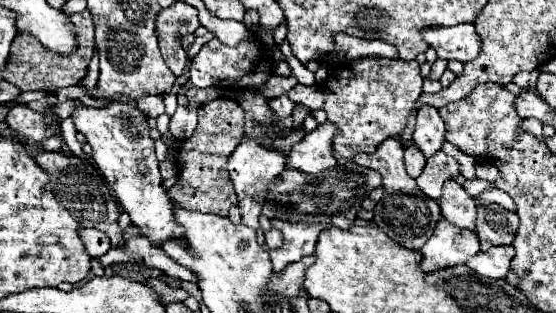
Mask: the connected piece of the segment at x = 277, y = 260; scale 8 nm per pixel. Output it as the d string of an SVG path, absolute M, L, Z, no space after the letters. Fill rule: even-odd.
M272 219L270 221L274 229L278 229L284 235L284 245L280 249L270 249L270 259L274 273L282 273L284 267L292 261L300 261L306 255L314 253L316 239L326 225L308 225L308 223L290 223L290 221L280 221Z

